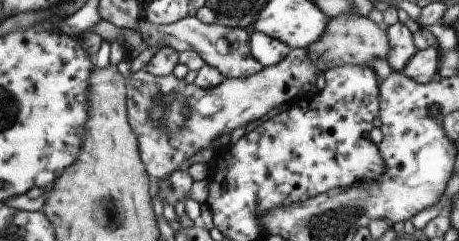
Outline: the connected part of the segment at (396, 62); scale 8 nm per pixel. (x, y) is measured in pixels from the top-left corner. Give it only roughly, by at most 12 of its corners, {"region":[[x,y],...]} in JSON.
{"region":[[399,22],[386,28],[386,63],[402,70],[414,56],[410,30]]}

